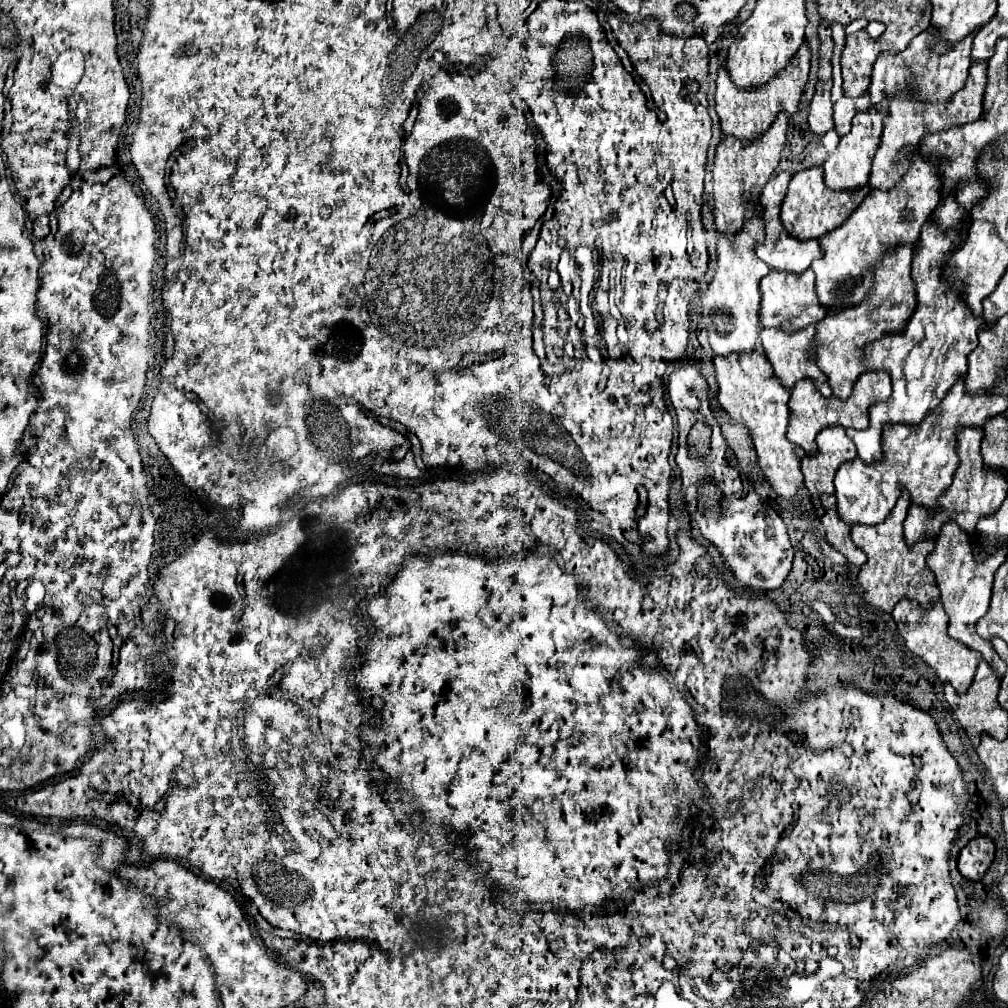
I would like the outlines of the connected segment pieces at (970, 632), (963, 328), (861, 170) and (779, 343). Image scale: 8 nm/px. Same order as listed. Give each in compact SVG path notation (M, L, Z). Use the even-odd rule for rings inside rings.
M944 524L938 534L936 548L932 550L932 554L928 554L926 564L936 576L936 584L940 588L940 600L950 618L948 636L966 644L968 648L976 648L976 650L984 652L984 648L992 648L992 644L986 640L980 640L980 636L976 636L974 624L988 612L994 572L1006 560L1006 550L998 548L994 556L976 564L974 556L972 556L974 544L976 544L976 536L972 536L972 540L968 540L968 536L964 536L964 532L960 532L960 528L956 528L956 524Z
M950 196L946 198L932 222L922 226L922 248L918 250L916 258L912 260L912 280L916 282L916 310L912 312L906 328L902 332L888 332L880 340L874 340L864 346L862 352L862 366L866 370L884 370L892 378L892 396L884 402L874 402L870 406L870 426L866 430L846 430L848 438L856 444L858 456L864 464L880 462L882 452L882 430L884 424L908 424L918 426L946 396L946 392L964 378L966 372L966 356L978 344L978 328L984 326L984 318L972 316L968 306L952 292L944 288L940 280L940 272L946 266L946 254L952 248L950 238L944 236L948 228L960 228L964 218L964 210L956 206L956 200Z
M882 104L872 106L866 112L856 112L856 116L852 120L852 130L848 134L840 136L840 142L838 142L836 150L822 164L822 168L824 168L824 184L828 188L832 188L832 190L856 190L856 188L862 188L862 186L868 184L872 160L874 160L874 154L876 154L876 150L880 146L884 118L886 118L886 114L880 108L882 108Z
M808 326L800 332L788 334L782 332L778 328L762 328L760 330L760 338L762 338L762 348L766 354L766 360L772 364L772 370L776 374L776 378L784 384L784 388L792 388L798 380L812 380L816 384L816 388L822 392L822 396L832 396L832 390L828 386L828 380L824 376L824 372L820 372L820 368L816 368L816 362L812 360L812 336L814 336L814 326Z

